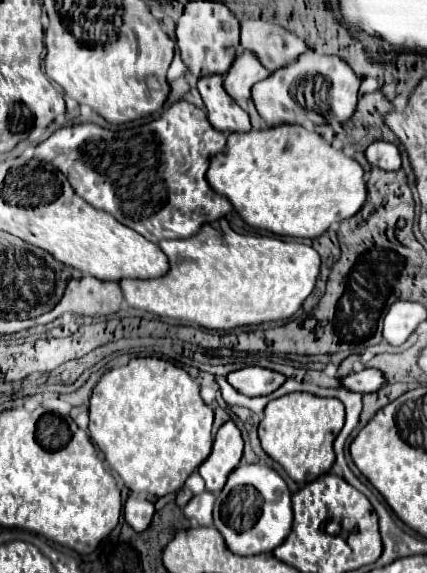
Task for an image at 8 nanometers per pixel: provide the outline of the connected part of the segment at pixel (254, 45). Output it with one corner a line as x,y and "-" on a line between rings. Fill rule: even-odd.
261,19
241,23
241,47
253,51
263,67
271,73
293,63
309,49
295,33

